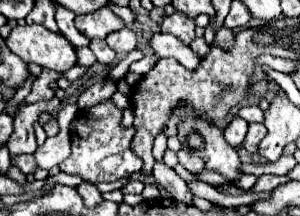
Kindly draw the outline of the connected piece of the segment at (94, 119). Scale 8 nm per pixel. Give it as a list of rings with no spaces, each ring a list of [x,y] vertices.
[[[102,101],[90,109],[78,113],[70,125],[70,143],[72,153],[60,163],[60,171],[70,175],[80,175],[90,183],[98,181],[118,181],[142,169],[140,157],[132,153],[134,127],[122,127],[122,109],[112,101]]]

